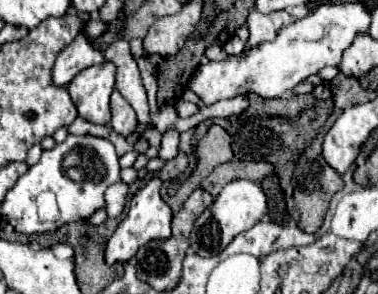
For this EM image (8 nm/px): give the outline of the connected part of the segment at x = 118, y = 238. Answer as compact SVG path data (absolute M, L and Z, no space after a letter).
M155 176L143 188L139 188L135 192L135 196L129 202L127 218L117 226L117 230L113 232L113 236L107 242L107 250L105 250L107 264L115 264L115 262L123 262L125 264L147 242L169 238L169 234L171 234L171 208L161 200L159 186L161 186L161 180Z

